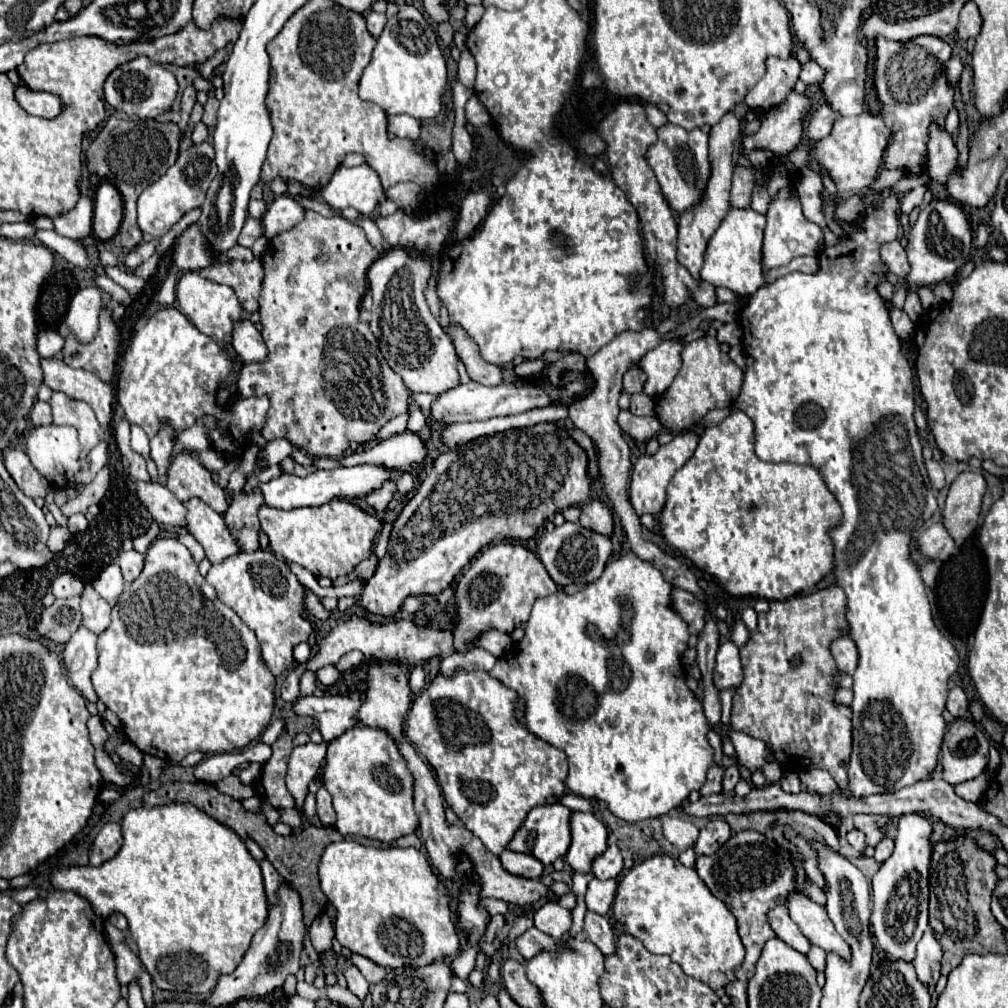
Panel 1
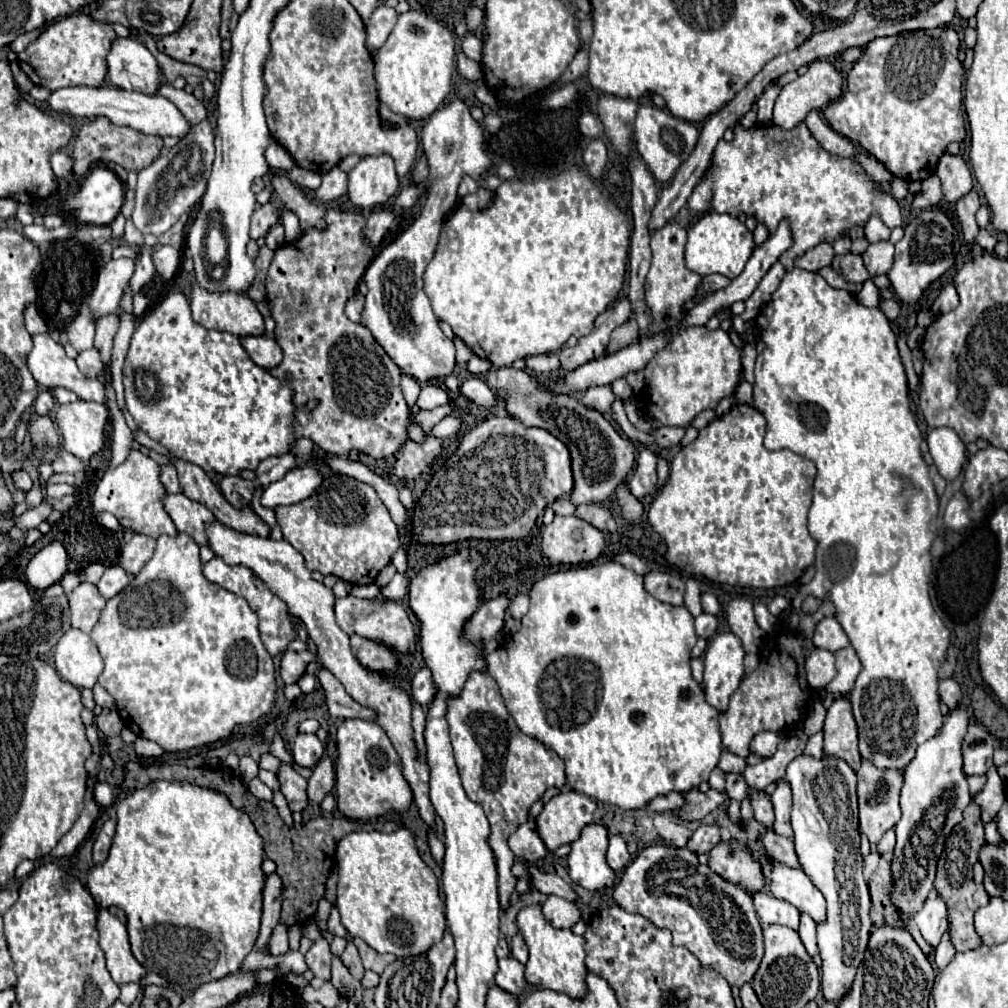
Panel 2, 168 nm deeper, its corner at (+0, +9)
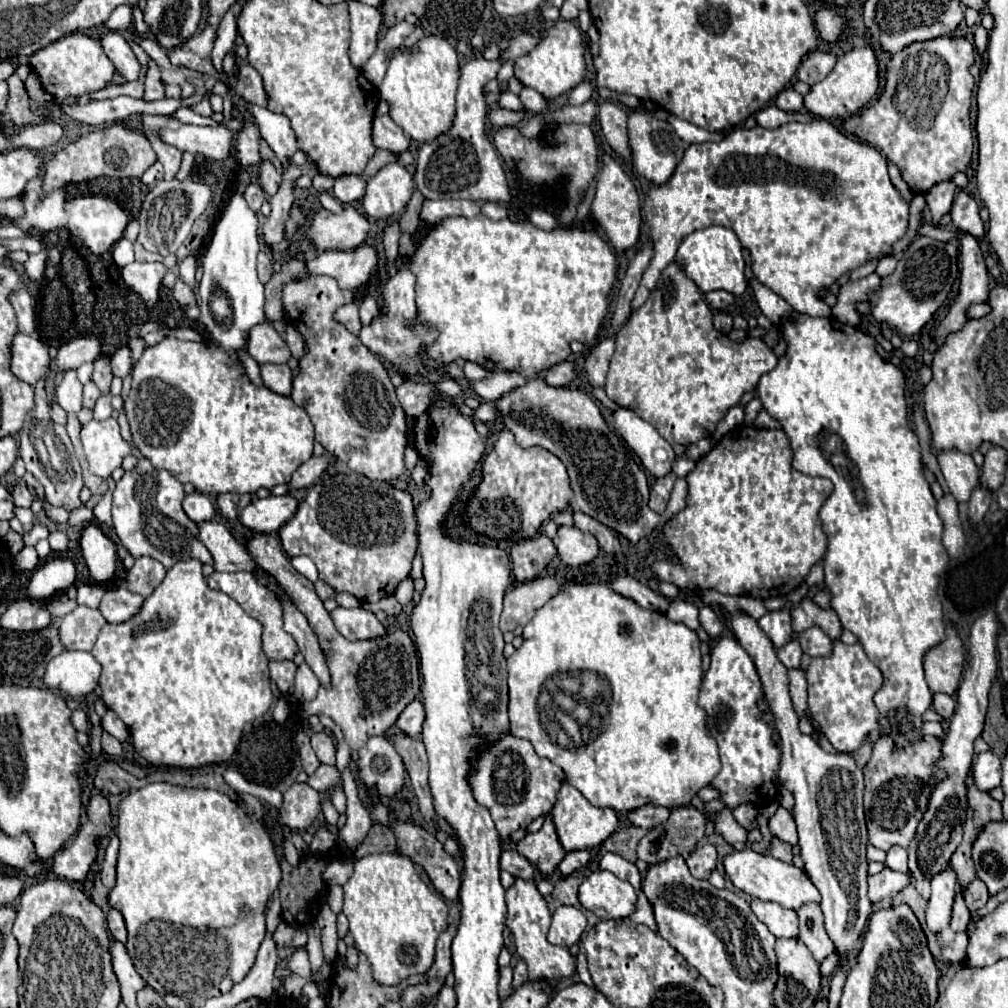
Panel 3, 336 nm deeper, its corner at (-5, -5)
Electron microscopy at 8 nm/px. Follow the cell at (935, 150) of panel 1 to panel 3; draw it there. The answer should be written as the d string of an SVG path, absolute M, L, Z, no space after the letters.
M958 191L950 215L952 215L952 225L956 229L966 231L976 239L984 237L984 225L978 217L978 203L966 191Z

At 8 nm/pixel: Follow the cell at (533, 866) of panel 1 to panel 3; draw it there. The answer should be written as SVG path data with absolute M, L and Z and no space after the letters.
M550 815L546 817L546 823L538 833L528 833L522 841L518 841L516 851L522 857L526 857L534 867L538 867L542 873L552 873L566 855L566 851L558 841Z

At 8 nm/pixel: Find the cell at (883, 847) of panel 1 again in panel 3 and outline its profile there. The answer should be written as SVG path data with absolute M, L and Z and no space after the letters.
M894 845L890 851L888 851L888 857L884 861L886 867L890 867L892 871L902 871L902 873L908 873L908 851L904 847L898 847Z

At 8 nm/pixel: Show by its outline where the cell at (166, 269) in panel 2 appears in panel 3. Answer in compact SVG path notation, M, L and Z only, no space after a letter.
M178 277L178 281L176 281L176 285L174 285L174 299L182 305L182 307L186 307L186 305L194 305L196 303L196 297L194 297L194 291Z

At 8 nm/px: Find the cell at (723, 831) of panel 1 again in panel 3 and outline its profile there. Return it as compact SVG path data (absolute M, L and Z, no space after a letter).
M706 843L702 847L698 847L696 851L692 851L692 855L688 857L688 869L690 873L696 877L696 879L706 879L710 877L712 869L716 867L716 859L718 859L718 853L716 853L716 847Z

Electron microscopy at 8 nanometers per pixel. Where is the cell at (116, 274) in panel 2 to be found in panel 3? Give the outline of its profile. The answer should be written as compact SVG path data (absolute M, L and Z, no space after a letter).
M88 335L88 337L78 337L68 341L66 345L62 345L58 349L58 357L56 357L56 365L58 369L76 369L82 363L90 363L98 357L102 347L102 341L98 335Z

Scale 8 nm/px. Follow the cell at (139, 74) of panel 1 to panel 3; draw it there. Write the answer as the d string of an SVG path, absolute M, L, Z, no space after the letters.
M106 33L102 37L102 47L110 61L116 65L116 73L122 77L124 83L136 81L140 77L140 61L136 59L132 47L126 39L118 33Z

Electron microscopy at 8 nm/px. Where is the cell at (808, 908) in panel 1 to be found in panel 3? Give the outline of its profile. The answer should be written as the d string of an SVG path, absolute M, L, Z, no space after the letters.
M736 849L732 855L728 855L724 859L724 869L728 873L728 877L732 879L732 883L742 889L746 895L752 895L752 897L758 897L762 901L772 901L772 903L778 903L780 907L784 909L794 909L798 911L802 905L808 905L808 903L818 903L822 901L822 895L820 891L816 889L816 885L808 879L808 875L790 865L790 863L784 863L784 861L778 861L770 855L760 855L756 851L748 851L748 849Z

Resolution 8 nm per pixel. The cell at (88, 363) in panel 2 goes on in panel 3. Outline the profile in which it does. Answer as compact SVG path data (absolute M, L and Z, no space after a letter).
M88 381L84 385L84 407L94 407L94 403L96 403L98 397L100 397L98 387L94 385L94 381Z

